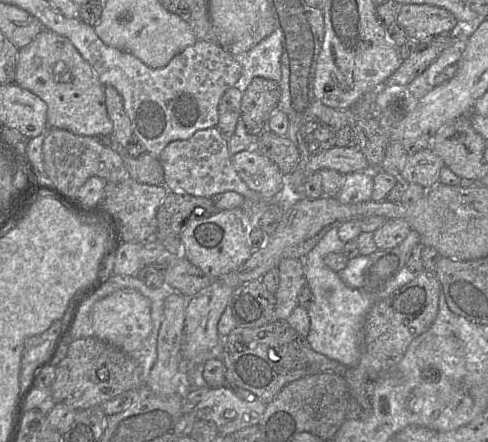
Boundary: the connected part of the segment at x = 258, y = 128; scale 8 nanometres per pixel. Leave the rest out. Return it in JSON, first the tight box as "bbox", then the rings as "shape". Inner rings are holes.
{"bbox":[240,76,280,138],"shape":[[[257,76],[243,89],[240,118],[249,134],[256,138],[267,129],[272,114],[279,108],[280,83]]]}

